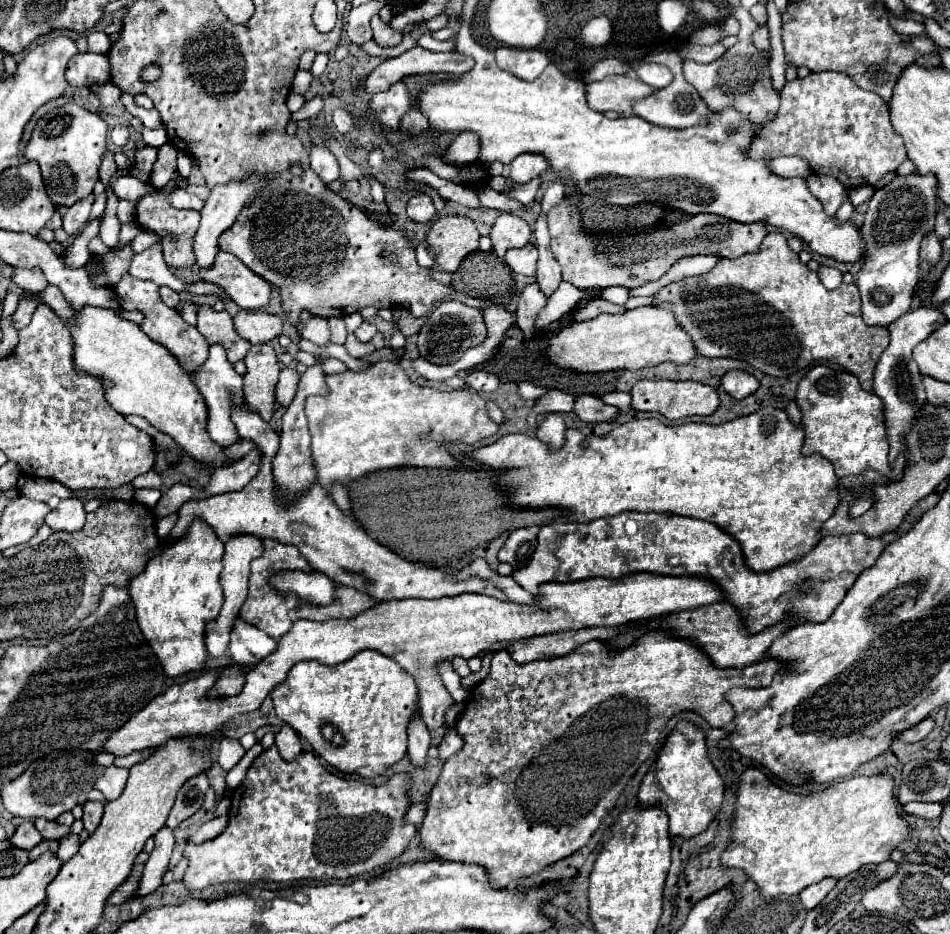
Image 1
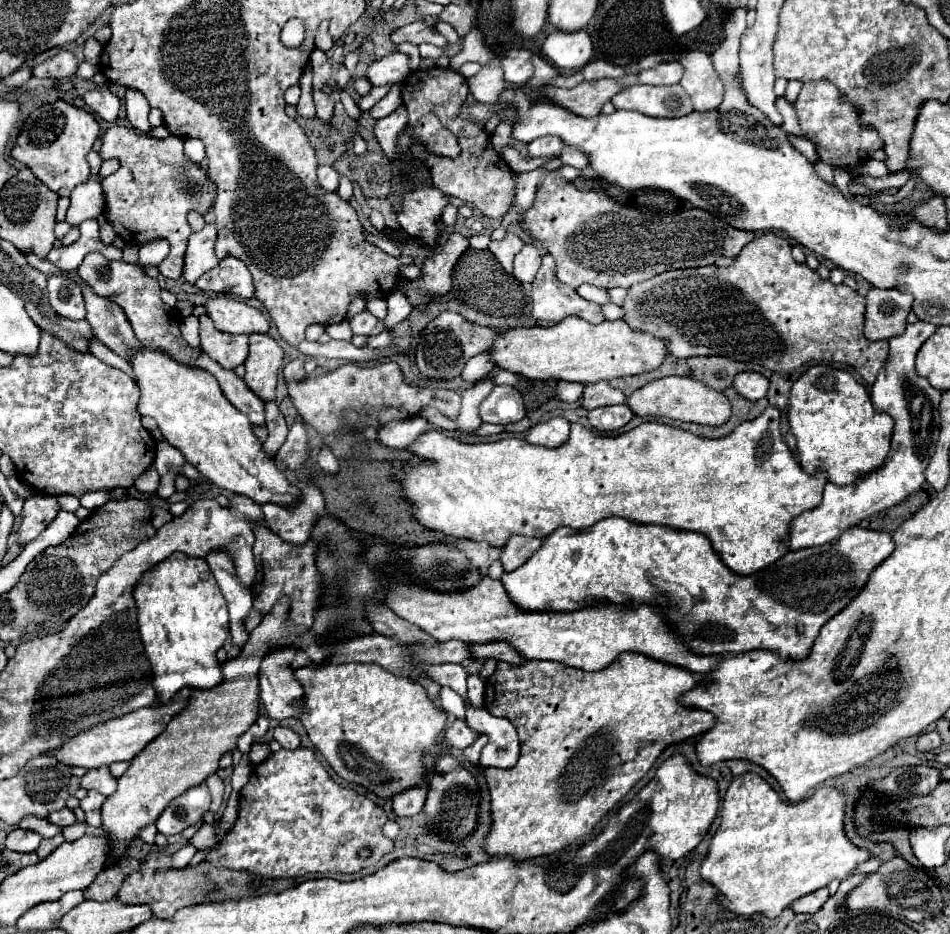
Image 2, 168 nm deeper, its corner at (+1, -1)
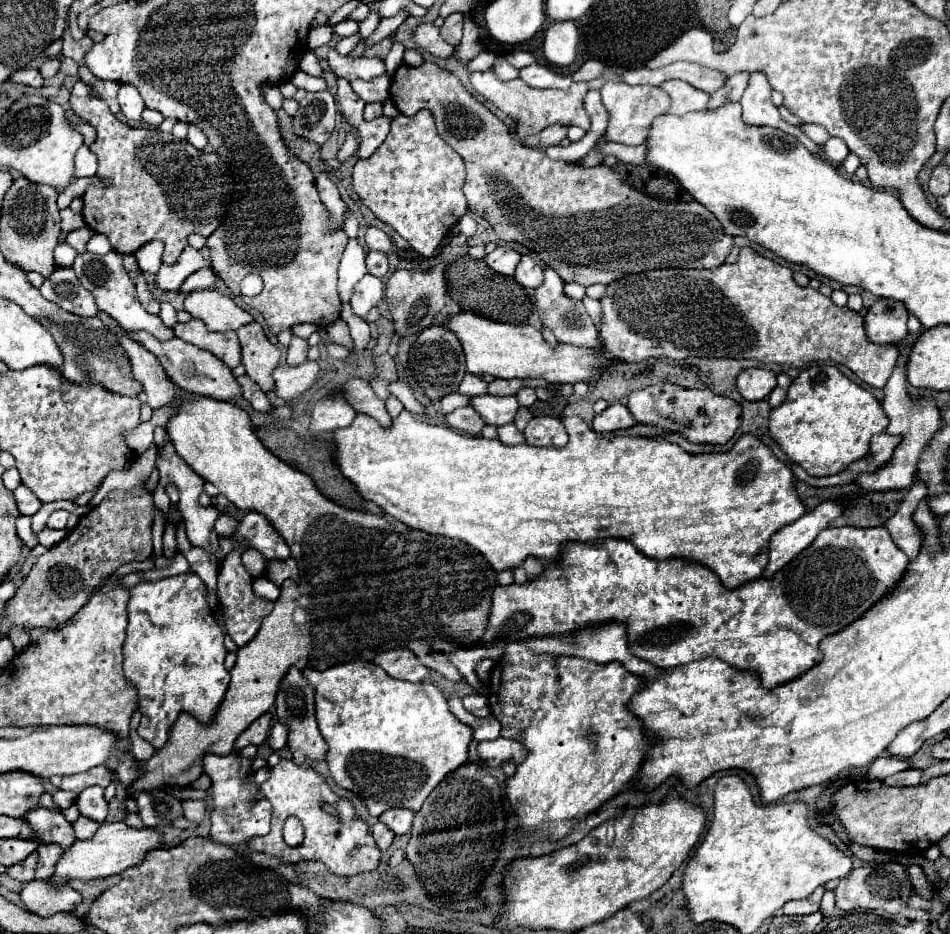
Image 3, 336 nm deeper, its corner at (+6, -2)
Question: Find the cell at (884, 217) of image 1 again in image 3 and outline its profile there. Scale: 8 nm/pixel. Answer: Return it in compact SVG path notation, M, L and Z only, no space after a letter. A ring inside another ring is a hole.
M876 300L866 314L866 334L874 344L898 344L906 334L908 310L894 300Z

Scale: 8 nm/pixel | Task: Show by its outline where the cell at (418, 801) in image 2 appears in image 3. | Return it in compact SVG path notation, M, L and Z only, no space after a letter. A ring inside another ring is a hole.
M390 808L388 812L384 812L380 816L380 822L384 822L396 836L402 836L402 834L410 832L412 818L414 818L414 812L412 810L406 810L406 808Z

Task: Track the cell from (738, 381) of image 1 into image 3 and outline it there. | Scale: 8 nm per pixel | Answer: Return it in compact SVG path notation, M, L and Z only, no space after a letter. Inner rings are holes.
M748 368L740 372L736 388L744 400L764 400L776 388L776 374L764 368Z

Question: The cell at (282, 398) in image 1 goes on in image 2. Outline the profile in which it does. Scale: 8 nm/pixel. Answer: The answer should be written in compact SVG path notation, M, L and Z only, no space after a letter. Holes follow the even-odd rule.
M291 361L283 369L283 379L285 381L303 381L305 371L303 371L303 361Z

